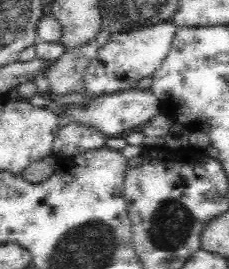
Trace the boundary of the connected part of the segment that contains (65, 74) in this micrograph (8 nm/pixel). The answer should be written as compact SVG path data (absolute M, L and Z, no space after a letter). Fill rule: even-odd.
M95 40L67 48L64 55L55 61L55 66L46 72L49 91L53 94L67 95L73 92L83 92L80 78L83 77L89 61L96 57L99 46Z

